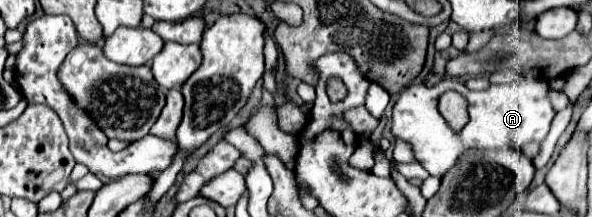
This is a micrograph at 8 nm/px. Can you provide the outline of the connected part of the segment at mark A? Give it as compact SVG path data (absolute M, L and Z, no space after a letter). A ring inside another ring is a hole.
M441 80L431 88L425 84L411 84L401 92L397 104L393 106L391 134L393 138L399 138L413 148L415 160L431 176L441 178L449 168L455 166L457 158L465 151L509 150L509 147L513 146L513 148L520 148L523 152L523 146L531 140L537 140L537 143L541 145L541 140L549 132L549 124L553 116L555 112L551 108L545 82L531 82L531 92L527 92L527 88L523 88L521 84L499 84L499 86L489 86L483 92L471 92L459 80L455 82ZM447 90L455 90L463 94L469 102L471 120L459 134L455 134L449 128L449 124L437 110L437 98Z

